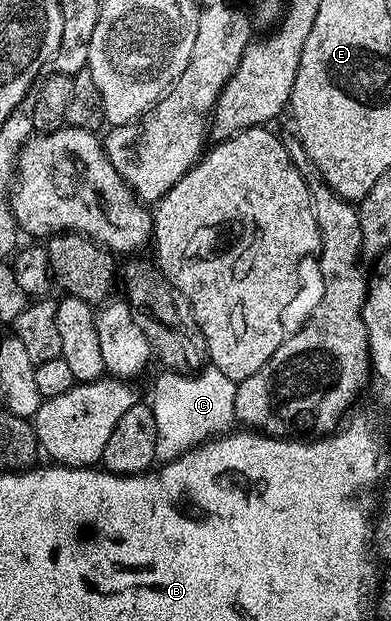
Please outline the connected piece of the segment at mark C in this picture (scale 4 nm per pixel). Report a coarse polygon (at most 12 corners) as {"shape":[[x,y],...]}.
{"shape":[[208,365],[161,372],[155,452],[181,456],[234,423],[238,383]]}

